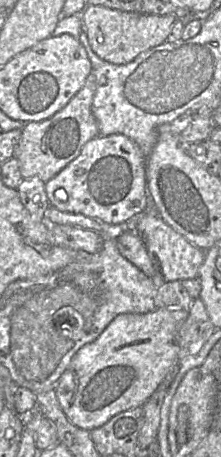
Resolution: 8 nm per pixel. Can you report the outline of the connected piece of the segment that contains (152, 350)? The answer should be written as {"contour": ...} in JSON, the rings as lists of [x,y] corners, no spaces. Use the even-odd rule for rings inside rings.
{"contour":[[[159,307],[147,313],[119,314],[97,339],[81,347],[55,385],[58,402],[69,421],[79,428],[91,431],[122,411],[142,406],[171,366],[177,363],[179,331],[188,313],[183,309]]]}

